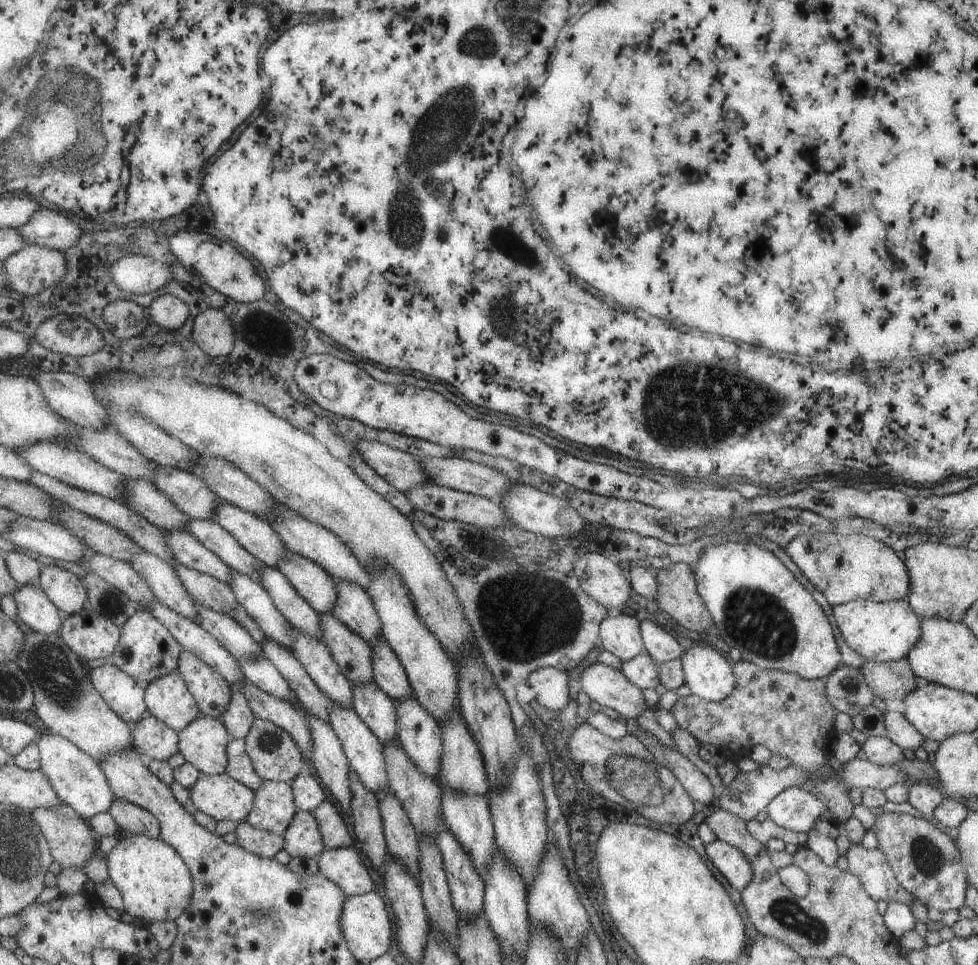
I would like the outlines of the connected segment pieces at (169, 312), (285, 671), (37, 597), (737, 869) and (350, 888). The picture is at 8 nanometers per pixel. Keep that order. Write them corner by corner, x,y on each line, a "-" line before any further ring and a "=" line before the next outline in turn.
172,294
160,295
146,310
154,324
168,330
179,330
194,317
189,304
=
267,634
262,639
263,641
260,640
259,644
265,652
264,656
271,660
287,679
300,700
301,706
309,714
313,714
325,722
331,722
331,710
335,703
326,692
317,686
305,665
295,656
294,651
283,648
275,640
271,640
=
21,584
16,594
17,608
19,608
20,622
41,634
59,633
65,616
59,607
51,602
43,588
33,584
=
715,839
713,842
705,843
704,850
718,873
735,890
740,891
747,886
752,877
751,866
738,848
=
357,848
325,850
316,859
325,878
335,882
347,896
367,894
377,888

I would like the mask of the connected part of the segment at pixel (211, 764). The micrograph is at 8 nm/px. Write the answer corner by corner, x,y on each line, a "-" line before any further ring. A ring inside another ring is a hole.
204,714
180,732
180,739
180,752
185,760
197,766
202,773
217,775
226,772
227,764
229,764
227,750
231,736
222,719
211,718

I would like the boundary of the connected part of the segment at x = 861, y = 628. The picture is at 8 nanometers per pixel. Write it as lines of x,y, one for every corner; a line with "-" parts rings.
855,599
833,605
832,613
845,644
867,661
899,660
921,636
920,618
905,599
882,603

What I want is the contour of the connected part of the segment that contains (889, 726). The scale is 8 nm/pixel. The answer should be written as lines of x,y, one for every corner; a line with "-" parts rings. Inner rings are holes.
883,710
885,736
903,750
915,750
924,738
899,712

